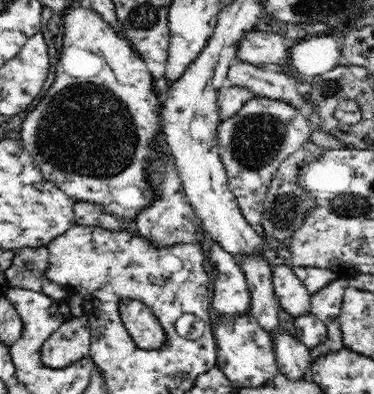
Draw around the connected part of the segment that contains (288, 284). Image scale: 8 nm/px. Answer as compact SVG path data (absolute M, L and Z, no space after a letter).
M281 264L272 270L273 290L284 311L295 318L310 312L311 295L300 281L295 268Z

